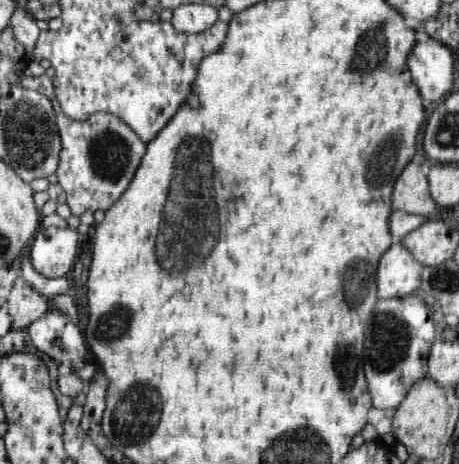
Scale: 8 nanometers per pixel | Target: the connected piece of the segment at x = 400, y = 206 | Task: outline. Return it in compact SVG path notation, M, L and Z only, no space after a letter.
M409 162L396 179L391 194L392 210L428 216L436 203L429 194L429 182L418 162Z

